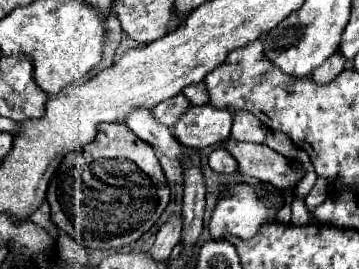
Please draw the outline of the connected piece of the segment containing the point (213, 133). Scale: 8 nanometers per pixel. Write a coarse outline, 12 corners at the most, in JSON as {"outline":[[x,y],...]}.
{"outline":[[206,106],[186,110],[172,136],[186,148],[230,138],[232,114]]}

